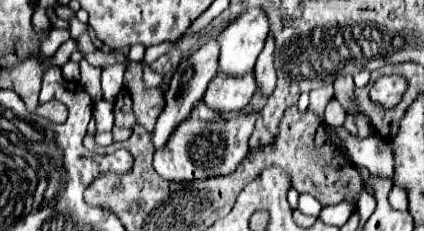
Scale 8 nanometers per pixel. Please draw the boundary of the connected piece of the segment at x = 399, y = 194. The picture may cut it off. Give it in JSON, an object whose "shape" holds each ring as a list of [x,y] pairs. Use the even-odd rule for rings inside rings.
{"shape":[[[392,187],[390,189],[390,195],[388,195],[388,201],[390,201],[390,205],[394,207],[394,209],[398,209],[398,211],[406,211],[408,209],[408,199],[406,199],[406,191],[402,189],[402,187]]]}

